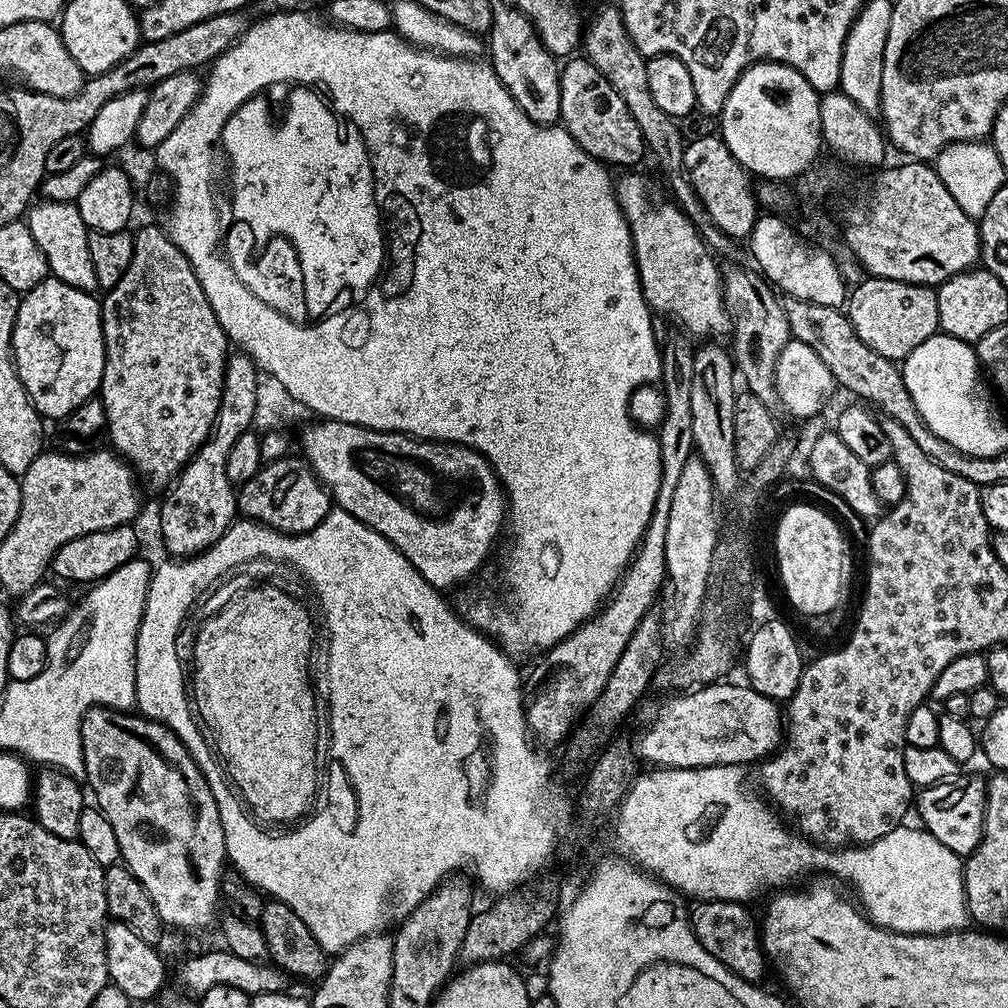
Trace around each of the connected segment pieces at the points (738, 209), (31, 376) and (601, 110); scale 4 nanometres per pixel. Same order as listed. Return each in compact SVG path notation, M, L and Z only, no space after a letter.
M704 136L693 144L691 141L685 147L684 172L712 221L728 236L748 238L758 217L758 201L754 186L748 182L749 173L729 154L725 144L713 136Z
M55 278L38 282L34 290L23 293L12 331L12 358L16 362L18 378L41 417L66 417L70 410L82 406L99 393L104 373L104 331L100 305L101 301L93 293L83 292Z
M568 58L559 69L560 119L559 123L574 138L574 142L593 161L608 164L636 166L646 156L644 135L626 106L624 99L606 82L604 75L587 58Z

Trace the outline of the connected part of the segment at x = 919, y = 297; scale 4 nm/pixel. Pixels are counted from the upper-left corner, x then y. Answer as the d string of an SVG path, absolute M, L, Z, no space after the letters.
M868 276L856 289L851 289L846 301L846 311L856 336L862 338L862 342L866 342L870 350L878 350L882 358L897 362L903 362L913 350L922 346L922 342L926 342L926 338L940 332L936 288L927 284Z

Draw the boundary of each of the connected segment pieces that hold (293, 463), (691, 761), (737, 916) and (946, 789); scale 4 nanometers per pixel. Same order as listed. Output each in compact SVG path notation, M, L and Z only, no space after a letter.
M289 454L278 460L269 460L250 478L250 482L239 485L236 506L244 512L249 521L259 522L277 534L288 533L301 536L303 532L314 530L328 513L333 511L332 493L316 477L316 472L308 461L299 455Z
M717 682L707 684L704 687L699 687L689 691L687 694L672 694L667 697L668 700L656 713L652 716L652 721L648 724L648 729L640 736L640 750L638 756L641 761L649 760L649 765L659 766L661 769L666 768L709 768L710 766L718 766L719 764L739 764L741 766L755 765L757 762L763 761L765 758L772 755L781 747L782 741L786 736L786 720L782 715L782 708L777 701L766 698L762 694L758 694L747 683L741 684L726 684L728 682Z
M706 900L695 905L691 909L690 919L692 932L702 942L702 946L722 966L726 966L734 975L740 976L749 982L760 982L764 976L764 964L766 968L766 957L762 951L762 928L752 917L747 903L738 900Z
M961 774L952 780L944 780L941 784L923 789L915 801L914 808L915 811L920 811L919 823L924 831L963 858L976 848L982 836L987 793L985 777Z

